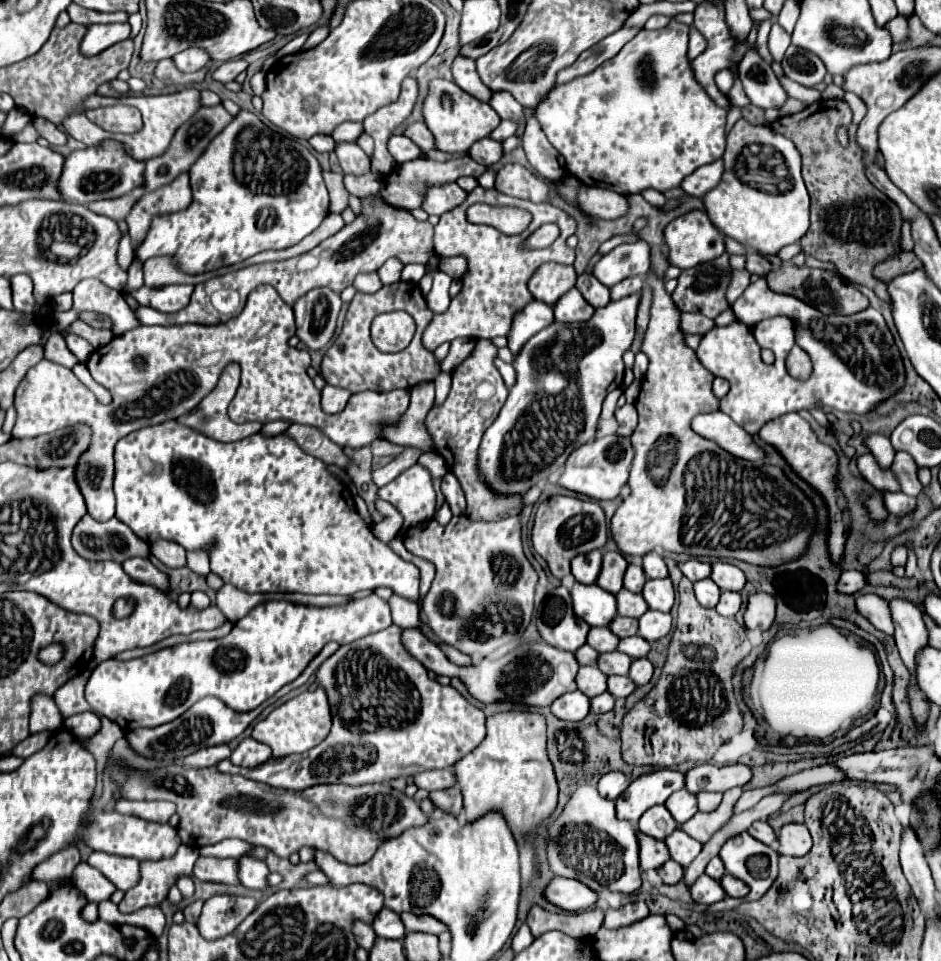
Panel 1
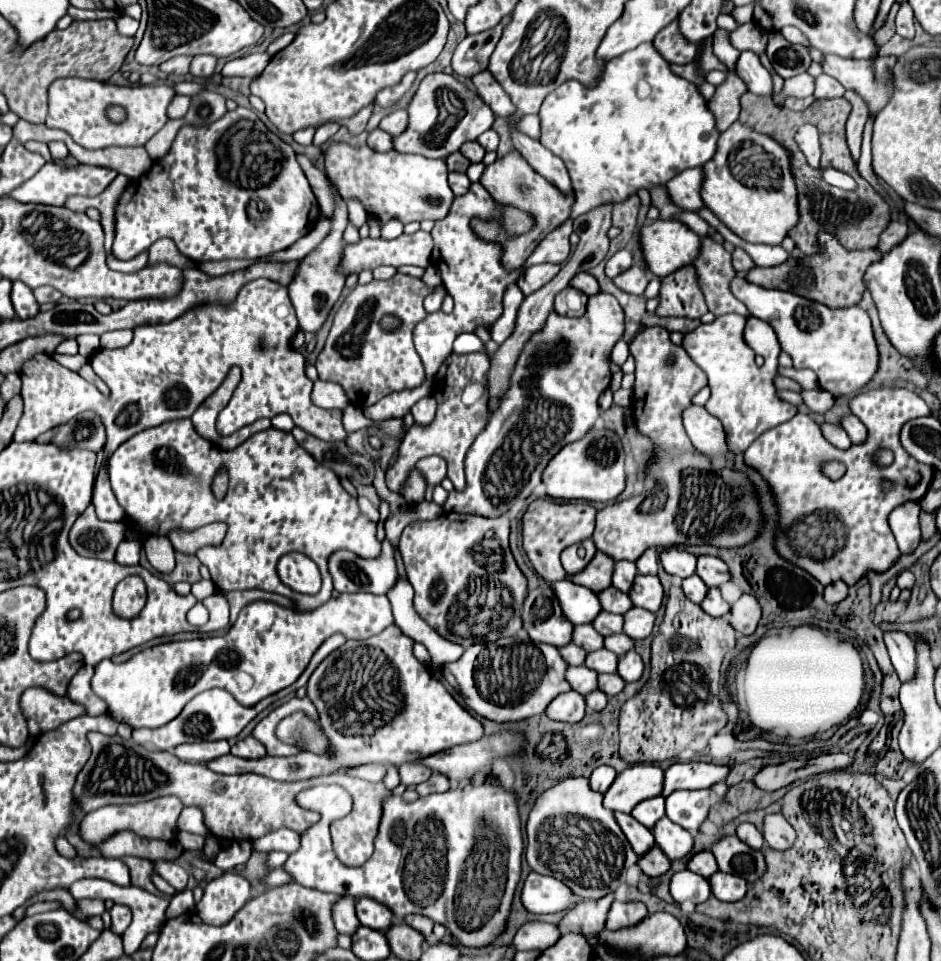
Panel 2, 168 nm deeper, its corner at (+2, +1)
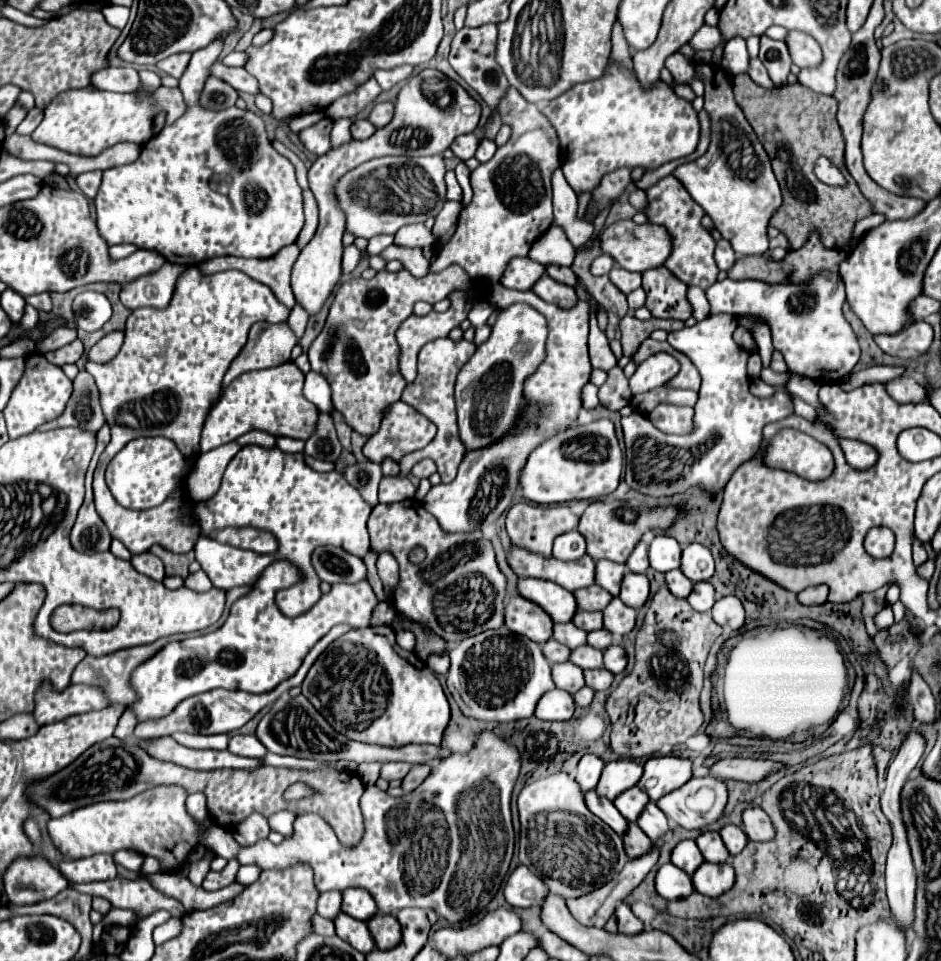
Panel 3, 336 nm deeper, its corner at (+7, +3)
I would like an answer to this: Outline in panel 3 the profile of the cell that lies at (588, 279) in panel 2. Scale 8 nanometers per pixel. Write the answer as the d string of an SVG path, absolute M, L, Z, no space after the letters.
M548 265L546 273L548 273L548 275L550 275L554 281L558 281L558 283L564 283L564 285L572 285L572 287L576 287L576 285L578 285L578 277L576 277L576 273L574 273L570 267Z

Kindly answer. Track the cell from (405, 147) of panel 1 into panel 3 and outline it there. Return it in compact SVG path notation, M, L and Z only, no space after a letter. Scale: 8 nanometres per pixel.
M356 119L350 131L352 131L352 137L354 139L362 141L362 139L368 139L370 135L374 135L376 133L376 127L368 119Z

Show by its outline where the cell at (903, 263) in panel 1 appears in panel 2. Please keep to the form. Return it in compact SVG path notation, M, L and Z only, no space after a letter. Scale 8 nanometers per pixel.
M819 233L817 239L823 239L823 253L807 255L803 259L789 259L783 265L777 267L753 267L747 273L747 281L761 285L765 289L781 289L791 291L801 297L807 297L811 301L819 301L829 307L849 307L857 305L861 301L861 295L865 291L863 275L865 269L881 259L879 249L867 249L867 251L847 251L841 247L837 237L833 233Z

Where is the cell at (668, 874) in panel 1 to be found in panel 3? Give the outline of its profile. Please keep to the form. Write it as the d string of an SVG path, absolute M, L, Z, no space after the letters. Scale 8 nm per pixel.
M630 823L630 831L624 835L624 849L626 855L630 859L638 859L642 855L648 855L652 851L650 839L646 839L646 835L642 835L642 829L636 827L636 823Z

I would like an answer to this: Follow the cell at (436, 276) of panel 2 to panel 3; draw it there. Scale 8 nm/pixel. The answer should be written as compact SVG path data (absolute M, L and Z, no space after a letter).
M514 87L502 95L498 113L502 123L510 123L512 137L506 145L496 149L490 161L472 171L470 183L474 197L470 205L462 209L458 229L450 243L446 243L446 247L442 247L438 257L430 263L430 273L444 271L456 263L472 279L486 277L488 281L498 283L508 263L514 257L528 257L532 245L552 225L550 171L560 167L554 127L550 127L538 107L522 99Z

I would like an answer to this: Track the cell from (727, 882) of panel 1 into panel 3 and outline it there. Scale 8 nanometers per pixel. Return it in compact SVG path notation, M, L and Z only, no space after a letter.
M704 863L692 875L694 889L698 893L706 895L706 897L720 897L720 895L724 895L726 891L732 889L734 881L736 881L736 875L734 875L734 867L730 863L722 863L722 865Z

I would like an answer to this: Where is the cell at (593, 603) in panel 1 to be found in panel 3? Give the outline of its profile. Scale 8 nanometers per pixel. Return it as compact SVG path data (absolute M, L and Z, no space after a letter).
M522 577L518 581L518 591L526 599L532 599L534 603L538 603L554 619L554 623L568 623L578 611L574 593L556 585L554 581Z

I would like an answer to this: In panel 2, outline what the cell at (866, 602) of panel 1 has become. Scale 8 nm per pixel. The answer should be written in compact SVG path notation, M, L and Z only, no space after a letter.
M891 631L885 633L885 645L899 679L911 681L911 677L915 677L915 643L905 633Z

